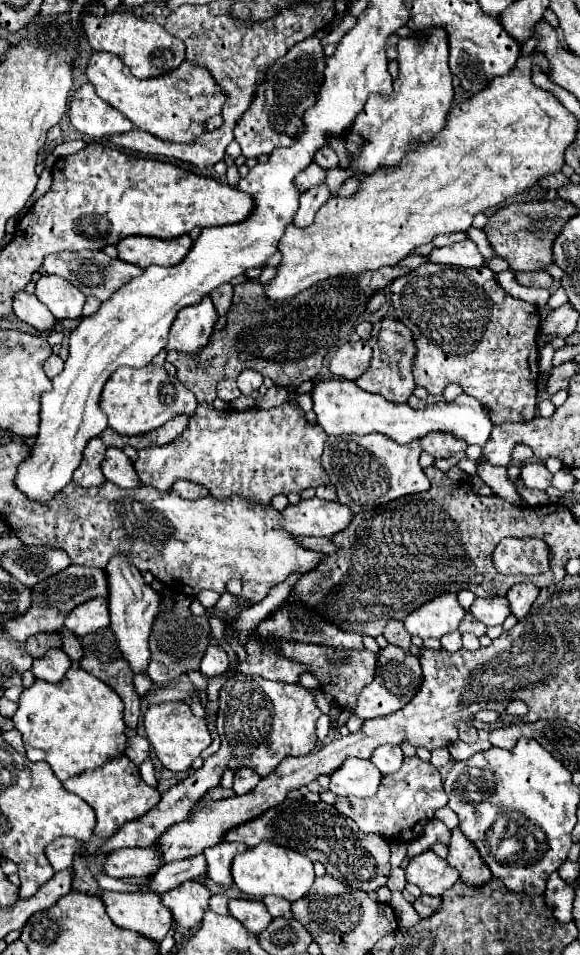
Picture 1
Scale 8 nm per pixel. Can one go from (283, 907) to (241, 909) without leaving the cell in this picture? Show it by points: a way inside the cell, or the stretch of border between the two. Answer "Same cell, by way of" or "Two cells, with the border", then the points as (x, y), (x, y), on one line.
Two cells, with the border (262, 900), (263, 904), (267, 906), (267, 910), (270, 912), (270, 915), (273, 918)

